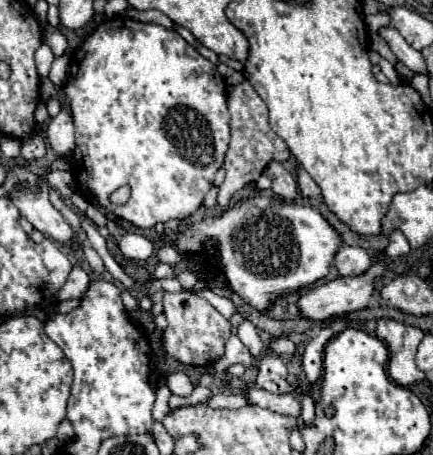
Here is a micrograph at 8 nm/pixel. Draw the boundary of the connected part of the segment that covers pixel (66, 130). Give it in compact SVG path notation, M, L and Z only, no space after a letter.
M61 109L61 113L51 119L47 127L47 139L51 143L51 149L59 157L69 157L73 147L75 147L75 137L73 137L73 117L69 111Z

